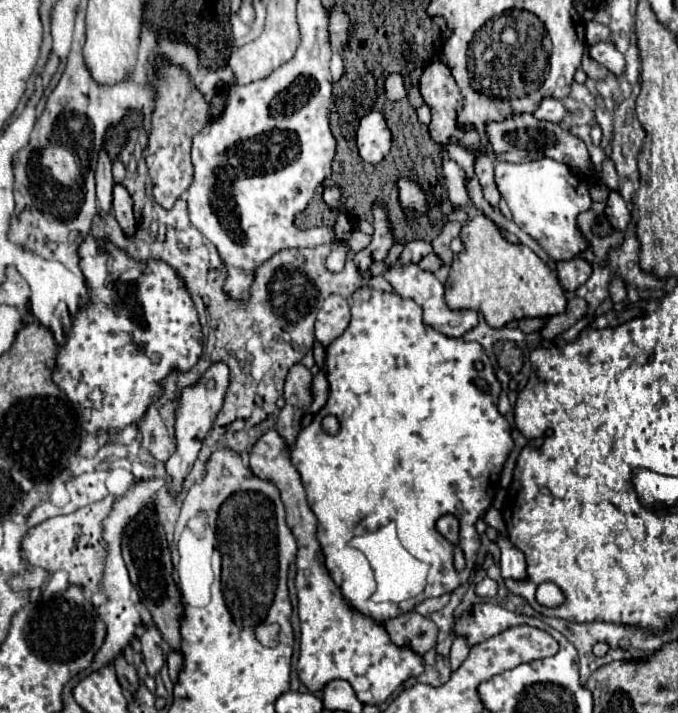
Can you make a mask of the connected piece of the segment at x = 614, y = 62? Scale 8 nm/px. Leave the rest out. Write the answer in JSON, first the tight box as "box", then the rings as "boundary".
{"box":[589,43,625,77],"boundary":[[[595,43],[589,55],[607,67],[615,77],[621,77],[625,73],[625,57],[613,47],[613,43]]]}

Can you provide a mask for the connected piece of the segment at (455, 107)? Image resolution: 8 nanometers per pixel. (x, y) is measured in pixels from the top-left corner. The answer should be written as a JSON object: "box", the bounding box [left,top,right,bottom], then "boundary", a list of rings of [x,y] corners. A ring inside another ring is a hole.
{"box":[419,61,481,151],"boundary":[[[441,61],[431,63],[423,71],[421,81],[419,81],[419,89],[421,89],[421,95],[423,95],[425,103],[431,109],[433,119],[431,119],[431,125],[429,125],[429,133],[433,137],[433,141],[437,141],[437,143],[453,143],[453,141],[463,143],[471,151],[481,147],[481,139],[479,139],[479,135],[475,131],[471,131],[471,129],[463,131],[463,129],[457,127],[457,113],[463,107],[463,97],[461,97],[457,85],[455,85],[455,79],[453,79],[453,75],[451,75],[451,71],[449,71],[449,67],[445,63],[441,63]]]}

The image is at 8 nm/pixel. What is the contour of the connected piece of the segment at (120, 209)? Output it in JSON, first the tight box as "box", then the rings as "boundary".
{"box":[113,185,137,237],"boundary":[[[115,185],[113,189],[113,215],[123,229],[125,237],[133,237],[137,231],[137,221],[133,217],[133,201],[123,185]]]}

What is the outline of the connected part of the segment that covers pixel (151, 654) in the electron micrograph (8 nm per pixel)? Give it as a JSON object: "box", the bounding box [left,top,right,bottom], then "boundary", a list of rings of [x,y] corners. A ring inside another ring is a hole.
{"box":[141,627,165,677],"boundary":[[[145,627],[145,633],[141,637],[141,645],[143,645],[143,661],[145,661],[151,677],[155,677],[165,663],[161,641],[163,641],[163,637],[155,627]]]}

